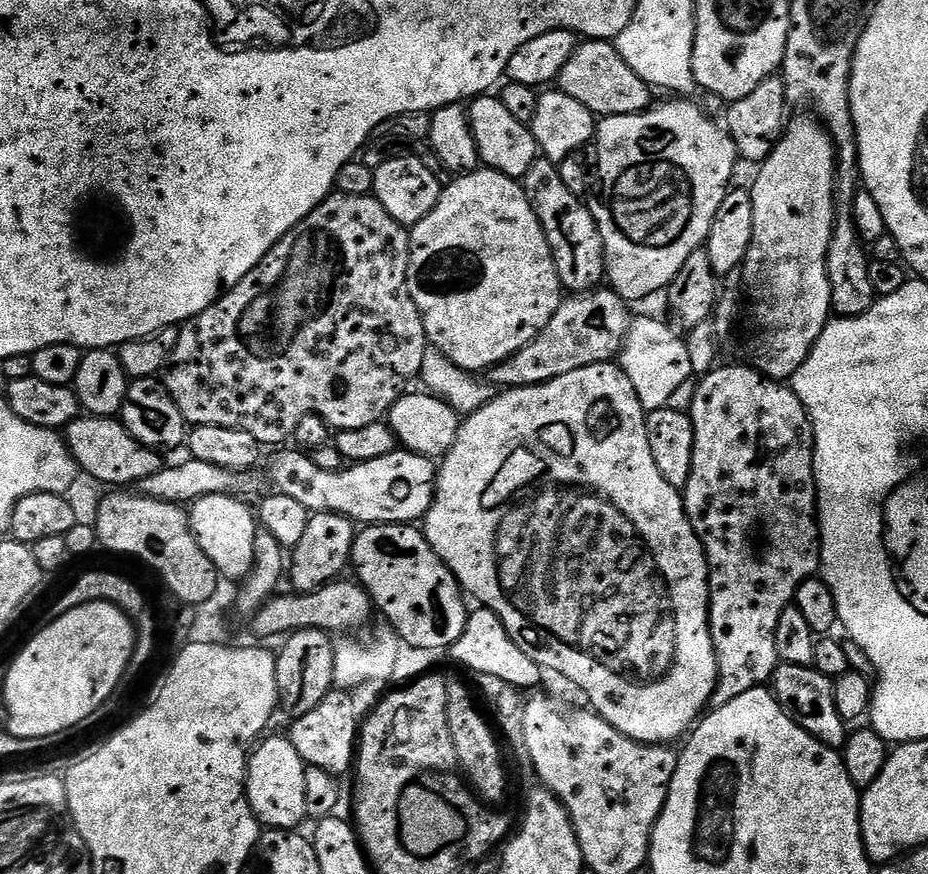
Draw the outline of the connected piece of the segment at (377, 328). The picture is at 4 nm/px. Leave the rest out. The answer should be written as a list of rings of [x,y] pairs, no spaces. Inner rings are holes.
[[[333,194],[323,200],[305,220],[298,222],[270,251],[234,285],[229,292],[218,297],[202,314],[185,320],[179,325],[178,342],[168,360],[168,367],[162,373],[162,379],[170,398],[182,410],[184,423],[189,426],[226,426],[234,430],[246,430],[262,446],[280,444],[292,440],[298,422],[307,416],[321,416],[328,427],[345,432],[362,430],[362,426],[379,424],[387,417],[388,411],[400,397],[409,391],[408,383],[419,377],[422,370],[422,358],[429,346],[428,335],[422,322],[422,314],[410,298],[408,289],[408,245],[410,232],[405,225],[394,222],[390,214],[378,202],[375,196],[341,196]]]

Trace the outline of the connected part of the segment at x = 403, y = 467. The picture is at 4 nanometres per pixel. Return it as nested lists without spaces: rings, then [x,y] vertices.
[[[300,450],[280,452],[268,468],[273,489],[302,502],[309,513],[333,512],[360,526],[369,524],[415,525],[427,516],[436,497],[438,468],[429,457],[397,450],[370,462],[345,466],[338,472],[314,466],[311,455]]]

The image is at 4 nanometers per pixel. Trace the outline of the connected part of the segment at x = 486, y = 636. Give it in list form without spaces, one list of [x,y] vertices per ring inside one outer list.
[[[483,606],[477,607],[469,615],[466,630],[462,638],[458,638],[458,642],[452,644],[450,655],[462,667],[469,668],[469,673],[494,674],[494,678],[502,678],[502,682],[510,682],[510,686],[521,690],[532,690],[528,688],[534,687],[542,675],[542,669],[534,662],[534,658],[530,658],[526,650],[521,650],[518,642],[514,642],[514,638],[510,638],[498,614],[494,614]]]

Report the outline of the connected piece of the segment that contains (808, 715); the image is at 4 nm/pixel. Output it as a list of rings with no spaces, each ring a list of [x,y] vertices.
[[[777,663],[770,681],[770,691],[787,716],[794,717],[802,730],[806,730],[806,734],[810,734],[815,740],[821,740],[827,748],[840,750],[850,735],[850,728],[838,714],[832,693],[833,683],[833,677],[822,674],[815,666]]]

